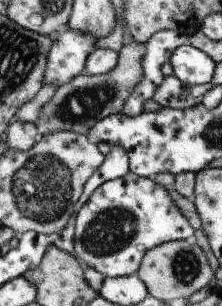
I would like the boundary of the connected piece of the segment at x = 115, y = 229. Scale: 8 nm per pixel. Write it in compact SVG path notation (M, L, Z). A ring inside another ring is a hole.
M131 171L121 178L104 182L98 186L89 200L82 207L78 207L72 223L75 224L75 258L92 266L105 278L132 275L138 271L148 250L166 242L191 240L194 236L194 228L189 224L180 208L177 208L169 191L154 180L134 175Z

